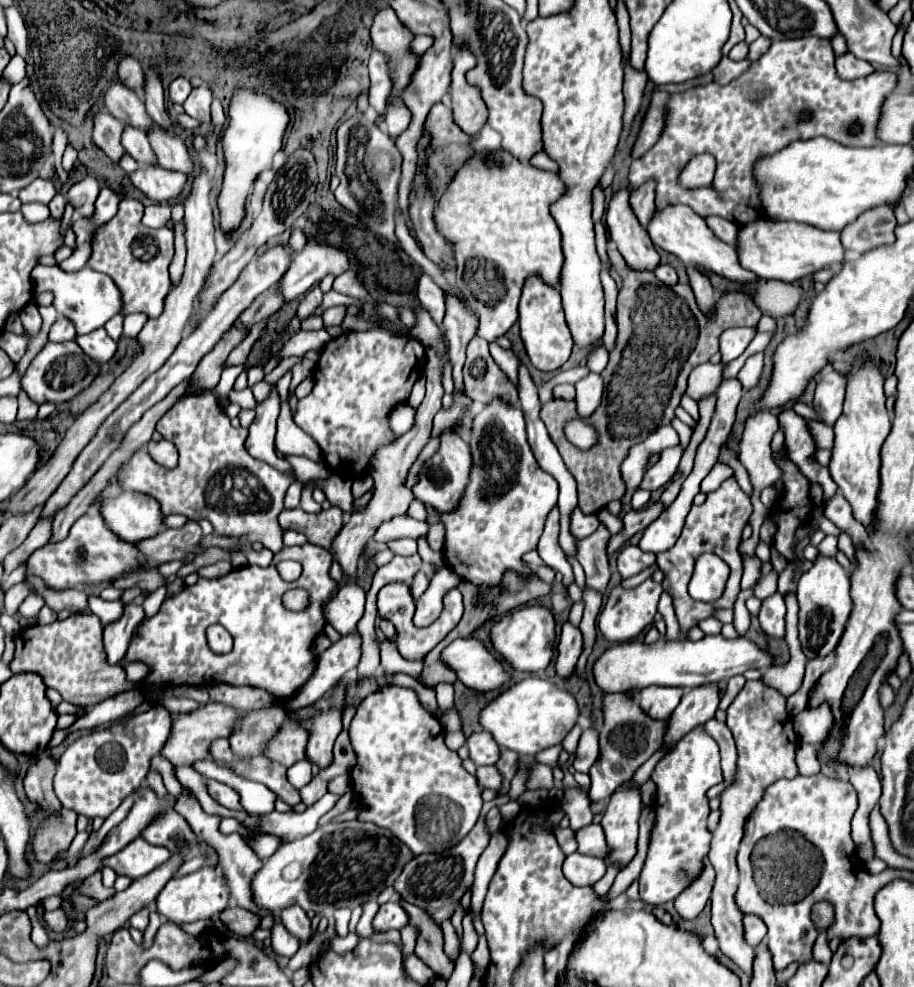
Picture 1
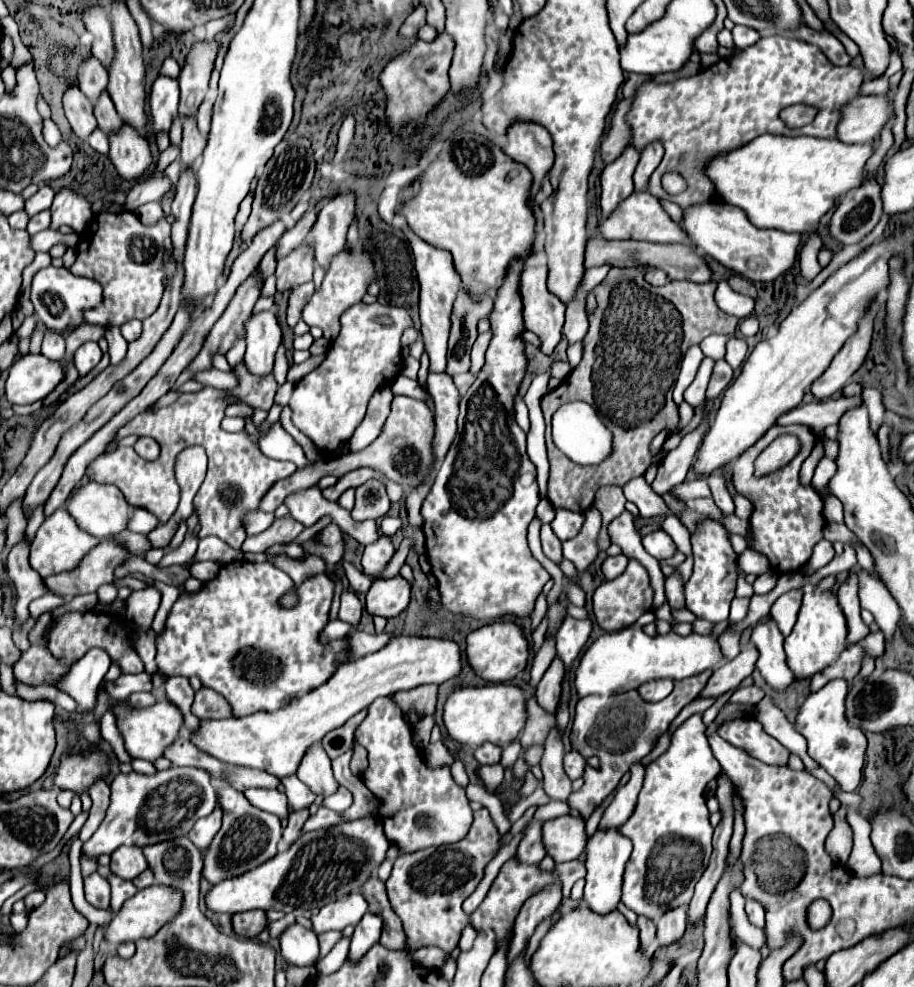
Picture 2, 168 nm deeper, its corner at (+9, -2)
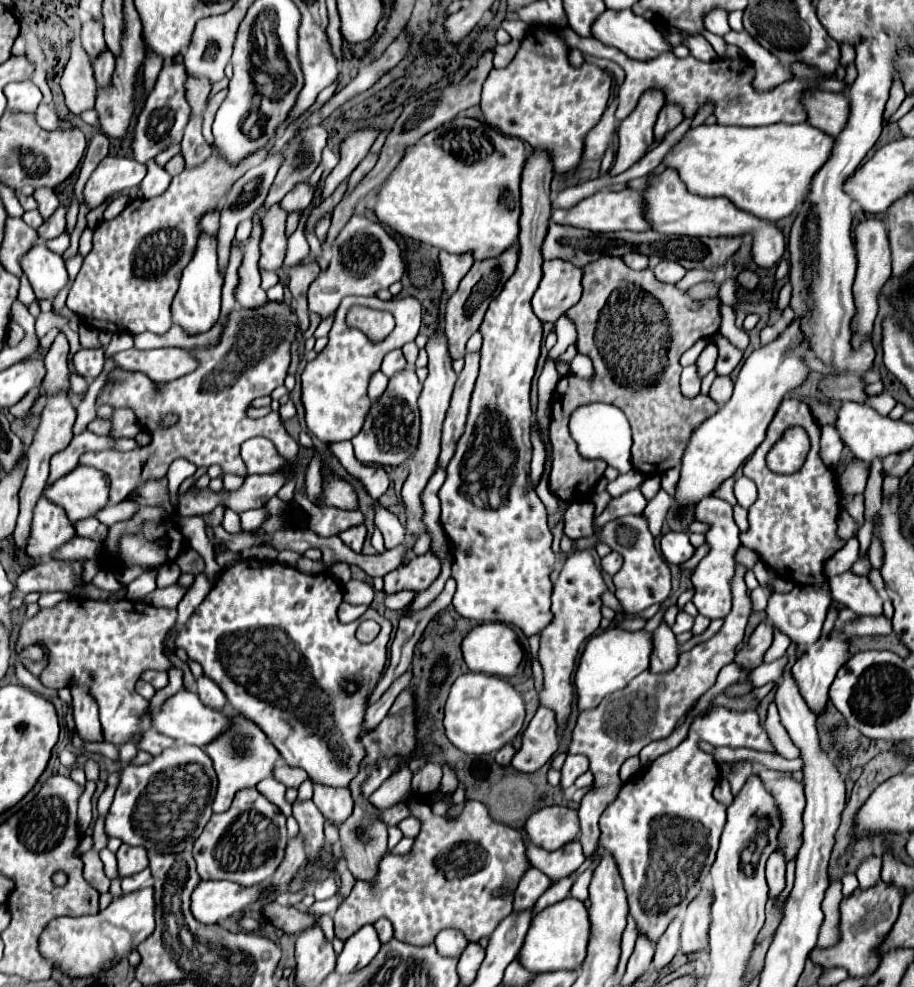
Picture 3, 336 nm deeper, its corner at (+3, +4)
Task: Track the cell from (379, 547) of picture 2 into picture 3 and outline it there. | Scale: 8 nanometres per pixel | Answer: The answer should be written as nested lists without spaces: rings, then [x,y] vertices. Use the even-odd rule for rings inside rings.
[[[373,505],[373,511],[375,511],[375,523],[381,529],[383,539],[385,539],[385,549],[393,549],[401,545],[405,541],[405,533],[399,519],[387,509],[383,509],[381,505]]]

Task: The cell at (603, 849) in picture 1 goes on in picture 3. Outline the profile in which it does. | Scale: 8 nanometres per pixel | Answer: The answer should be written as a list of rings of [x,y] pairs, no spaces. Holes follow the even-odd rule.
[[[561,805],[543,807],[527,819],[525,831],[531,843],[549,851],[561,849],[579,837],[577,811]]]

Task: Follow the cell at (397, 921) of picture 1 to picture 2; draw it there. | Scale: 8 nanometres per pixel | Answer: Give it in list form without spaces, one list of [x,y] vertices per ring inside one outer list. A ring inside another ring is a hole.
[[[365,913],[363,919],[357,923],[355,933],[351,937],[351,947],[349,947],[349,955],[347,961],[349,963],[357,963],[377,941],[381,935],[381,919],[373,913]]]

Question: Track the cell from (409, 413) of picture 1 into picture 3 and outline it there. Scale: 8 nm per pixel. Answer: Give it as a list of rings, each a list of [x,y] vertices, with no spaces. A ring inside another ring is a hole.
[[[377,371],[371,377],[371,383],[369,383],[369,399],[371,401],[379,401],[379,397],[387,391],[387,385],[389,385],[389,377],[383,375],[381,371]]]

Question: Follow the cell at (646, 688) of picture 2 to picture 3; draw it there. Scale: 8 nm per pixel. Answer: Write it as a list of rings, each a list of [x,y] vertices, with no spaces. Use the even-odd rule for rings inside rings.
[[[661,621],[653,633],[655,649],[651,655],[651,673],[669,673],[679,661],[679,645],[673,631]]]

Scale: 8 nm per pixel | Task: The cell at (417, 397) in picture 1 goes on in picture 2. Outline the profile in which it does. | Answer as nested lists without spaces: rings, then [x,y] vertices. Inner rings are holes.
[[[393,395],[391,401],[391,413],[381,429],[381,435],[365,449],[355,451],[355,453],[345,453],[341,457],[329,457],[329,459],[319,459],[317,463],[311,463],[303,469],[297,469],[293,475],[279,479],[271,485],[271,489],[263,495],[259,507],[261,511],[273,513],[289,495],[289,491],[297,491],[297,487],[311,487],[313,483],[319,483],[321,477],[325,475],[345,475],[357,467],[371,467],[379,473],[383,473],[387,479],[399,483],[399,485],[409,485],[415,487],[419,485],[427,475],[429,475],[429,465],[435,463],[433,453],[431,453],[431,441],[433,441],[433,417],[429,407],[423,401],[417,401],[407,395]]]

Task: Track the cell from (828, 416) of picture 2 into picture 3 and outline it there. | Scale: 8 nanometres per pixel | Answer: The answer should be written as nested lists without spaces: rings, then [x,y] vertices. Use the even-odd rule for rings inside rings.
[[[883,391],[883,393],[879,393],[879,395],[867,397],[867,403],[869,403],[873,409],[877,409],[881,415],[889,415],[889,413],[891,413],[891,409],[895,407],[897,401],[893,399],[887,391]]]

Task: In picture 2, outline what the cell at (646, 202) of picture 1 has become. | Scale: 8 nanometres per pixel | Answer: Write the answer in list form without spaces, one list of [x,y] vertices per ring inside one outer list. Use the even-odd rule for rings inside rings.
[[[653,141],[649,143],[643,153],[641,153],[641,161],[637,165],[637,171],[633,175],[633,181],[635,181],[635,189],[641,191],[647,187],[647,181],[649,181],[649,175],[655,171],[655,167],[661,163],[663,159],[663,145],[661,141]]]

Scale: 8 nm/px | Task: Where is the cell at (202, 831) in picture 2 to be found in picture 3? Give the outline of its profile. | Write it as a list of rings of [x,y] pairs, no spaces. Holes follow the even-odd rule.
[[[231,713],[231,715],[235,715],[233,717],[235,725],[227,733],[223,733],[217,741],[207,745],[207,755],[211,757],[215,771],[217,771],[217,779],[219,779],[217,795],[215,795],[215,801],[213,801],[213,813],[227,811],[231,801],[233,801],[233,795],[239,789],[253,787],[261,779],[269,777],[275,761],[279,759],[279,751],[267,741],[267,735],[253,721],[245,719],[239,713]]]

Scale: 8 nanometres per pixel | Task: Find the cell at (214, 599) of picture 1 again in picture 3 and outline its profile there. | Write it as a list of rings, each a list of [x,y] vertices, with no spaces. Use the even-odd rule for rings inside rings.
[[[239,559],[235,565],[221,571],[209,595],[189,621],[179,627],[175,637],[175,649],[185,649],[189,659],[203,665],[205,675],[223,689],[229,707],[255,721],[263,733],[267,733],[275,749],[279,749],[287,765],[305,769],[313,783],[333,787],[349,787],[349,781],[357,775],[359,761],[365,755],[357,737],[367,697],[383,673],[387,641],[391,635],[391,623],[371,607],[357,621],[347,625],[341,623],[337,619],[341,601],[343,589],[331,575],[315,577],[277,561]],[[365,619],[373,619],[381,625],[379,635],[371,643],[359,643],[355,637],[359,623]],[[345,679],[361,679],[359,693],[347,697],[341,691],[341,681]]]

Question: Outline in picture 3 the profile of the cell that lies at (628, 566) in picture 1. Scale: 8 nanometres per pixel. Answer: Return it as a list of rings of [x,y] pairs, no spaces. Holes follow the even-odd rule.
[[[613,551],[613,553],[609,553],[607,557],[601,559],[601,567],[603,567],[609,575],[615,575],[615,573],[623,567],[623,557]]]

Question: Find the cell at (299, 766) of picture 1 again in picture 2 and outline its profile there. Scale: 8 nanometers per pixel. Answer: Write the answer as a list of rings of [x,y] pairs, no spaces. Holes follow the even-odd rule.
[[[297,775],[285,777],[285,779],[281,779],[281,783],[285,785],[285,795],[287,795],[289,805],[293,807],[293,811],[307,809],[315,801],[315,795],[297,779]]]

